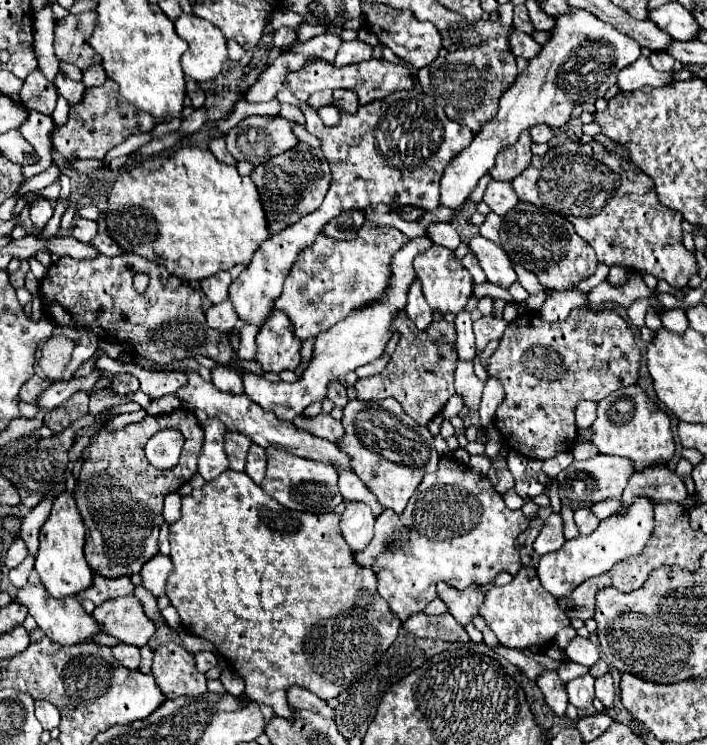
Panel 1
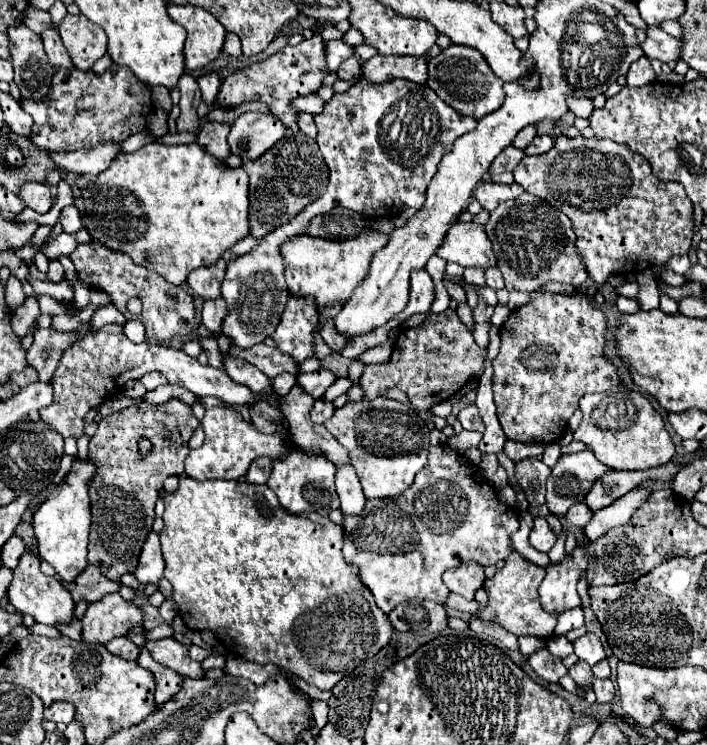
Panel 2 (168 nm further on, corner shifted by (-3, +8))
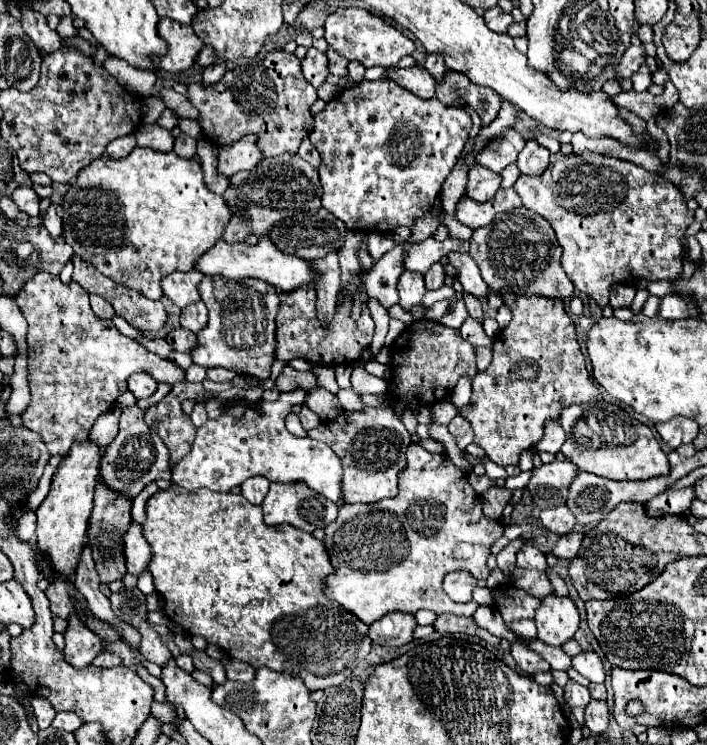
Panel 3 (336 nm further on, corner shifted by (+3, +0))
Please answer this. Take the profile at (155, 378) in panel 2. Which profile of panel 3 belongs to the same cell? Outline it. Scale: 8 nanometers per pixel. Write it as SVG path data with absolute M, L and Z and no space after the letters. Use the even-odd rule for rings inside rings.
M140 372L140 374L132 374L128 378L128 390L134 394L136 400L140 398L150 398L156 392L156 380L150 378L150 374Z

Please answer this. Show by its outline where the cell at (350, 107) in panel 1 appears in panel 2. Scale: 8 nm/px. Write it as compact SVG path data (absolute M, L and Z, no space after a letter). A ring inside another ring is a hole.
M352 56L352 58L348 58L348 62L342 62L340 64L340 70L336 74L338 74L338 80L346 80L346 82L360 80L360 74L362 74L360 62Z

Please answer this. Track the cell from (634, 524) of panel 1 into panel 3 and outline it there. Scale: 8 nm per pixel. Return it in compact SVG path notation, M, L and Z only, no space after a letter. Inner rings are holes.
M550 594L542 598L542 606L536 610L534 622L538 628L538 640L560 648L564 642L574 638L578 630L578 608L570 598Z

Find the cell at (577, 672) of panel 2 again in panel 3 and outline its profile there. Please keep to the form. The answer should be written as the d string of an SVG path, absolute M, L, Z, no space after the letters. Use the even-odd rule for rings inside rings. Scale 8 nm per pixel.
M568 680L568 684L564 686L564 702L572 710L576 722L580 724L580 728L584 728L584 710L586 710L586 706L590 702L588 688L580 686L574 680Z

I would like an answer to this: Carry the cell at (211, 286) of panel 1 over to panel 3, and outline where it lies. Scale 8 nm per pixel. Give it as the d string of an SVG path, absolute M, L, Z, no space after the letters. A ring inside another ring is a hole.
M196 270L192 272L172 272L162 278L162 292L170 298L178 308L186 308L188 304L198 302L198 282L202 274Z

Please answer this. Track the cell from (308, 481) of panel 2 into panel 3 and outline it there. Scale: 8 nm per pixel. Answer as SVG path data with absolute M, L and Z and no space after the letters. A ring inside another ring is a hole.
M296 482L294 486L270 484L270 492L266 494L266 498L262 502L262 510L264 510L264 522L268 526L286 522L304 532L314 532L316 528L326 528L338 516L338 506L334 502L330 502L328 498L322 498L320 494L314 494L314 490L310 490L308 486L302 486L302 482Z

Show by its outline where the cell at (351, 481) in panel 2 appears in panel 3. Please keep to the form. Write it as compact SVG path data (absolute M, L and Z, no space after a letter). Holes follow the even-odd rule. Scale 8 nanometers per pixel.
M304 390L280 394L276 402L244 404L232 402L216 420L208 420L198 428L192 450L172 466L172 482L184 490L208 488L214 492L230 492L252 476L264 476L270 482L302 482L332 502L342 502L342 466L340 458L326 444L312 438L296 438L286 430L286 416L294 404L302 404Z

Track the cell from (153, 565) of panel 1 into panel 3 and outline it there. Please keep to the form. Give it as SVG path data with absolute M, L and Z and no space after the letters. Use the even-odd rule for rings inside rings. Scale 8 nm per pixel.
M132 522L122 540L124 540L126 568L130 574L140 576L150 562L150 544L146 542L146 538L142 538L142 526L138 522Z

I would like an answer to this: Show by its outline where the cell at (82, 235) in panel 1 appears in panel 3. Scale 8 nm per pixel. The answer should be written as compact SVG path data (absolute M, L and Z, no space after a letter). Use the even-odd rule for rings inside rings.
M50 206L50 208L42 214L42 220L44 220L44 228L46 228L50 234L54 234L54 238L62 234L62 220L60 220L60 216L58 216L58 212L56 212L54 206Z

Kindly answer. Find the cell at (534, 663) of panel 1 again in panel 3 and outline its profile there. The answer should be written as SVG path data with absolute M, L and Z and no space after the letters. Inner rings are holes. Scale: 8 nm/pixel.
M438 614L434 624L436 632L440 634L466 634L466 636L476 636L476 638L482 638L490 644L498 644L500 640L496 636L492 636L490 632L482 630L474 618L470 616L456 616L456 614Z

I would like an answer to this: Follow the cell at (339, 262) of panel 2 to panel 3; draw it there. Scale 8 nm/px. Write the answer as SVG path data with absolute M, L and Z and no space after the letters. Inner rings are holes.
M260 238L256 244L220 240L198 258L192 270L202 272L204 276L224 276L228 280L258 278L274 286L278 292L290 292L298 288L302 282L314 282L314 270L306 260L280 252L278 248L274 248L274 244L268 238Z

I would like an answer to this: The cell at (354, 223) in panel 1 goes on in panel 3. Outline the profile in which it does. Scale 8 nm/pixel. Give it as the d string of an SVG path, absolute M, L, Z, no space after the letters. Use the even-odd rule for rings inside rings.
M310 208L310 210L298 210L294 216L288 216L274 224L268 238L274 242L274 246L286 254L294 254L302 260L316 260L324 258L330 250L340 248L344 244L346 226L342 220L334 218L326 208Z

